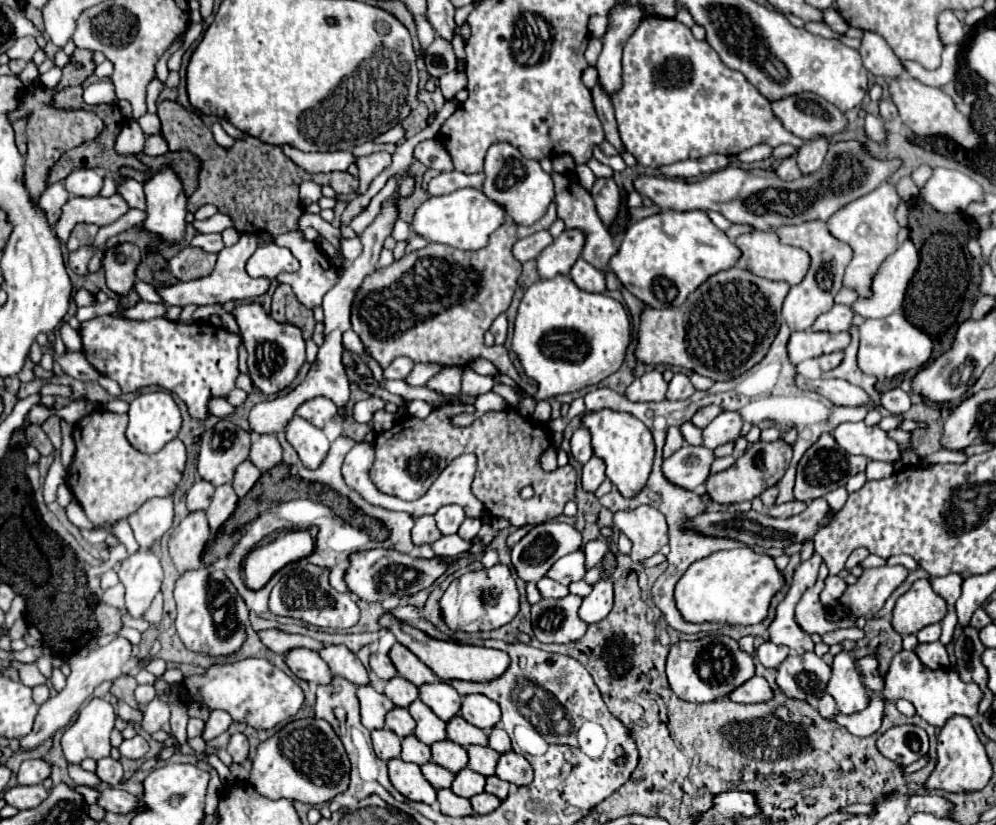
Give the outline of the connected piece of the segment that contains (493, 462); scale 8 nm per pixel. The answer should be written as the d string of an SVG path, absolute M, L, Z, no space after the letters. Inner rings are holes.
M444 406L432 410L426 418L404 416L396 420L390 430L380 432L374 440L376 462L370 470L370 478L378 490L394 494L400 500L418 500L454 458L474 454L478 468L472 482L472 494L484 504L492 518L506 518L516 528L524 524L536 526L558 518L564 512L564 504L576 496L576 474L546 474L540 468L540 456L550 446L548 430L532 418L518 414L516 408L486 412L464 428L454 426L452 418L464 412L472 414L474 408ZM524 486L534 488L530 500L520 496Z

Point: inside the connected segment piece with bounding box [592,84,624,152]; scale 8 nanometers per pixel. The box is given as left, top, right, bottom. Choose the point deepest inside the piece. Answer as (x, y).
(602, 103)

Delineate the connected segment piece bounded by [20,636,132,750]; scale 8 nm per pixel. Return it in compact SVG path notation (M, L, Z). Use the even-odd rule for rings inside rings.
M118 636L118 638L114 638L110 644L106 644L104 648L96 648L96 650L92 650L92 652L90 652L88 656L84 656L84 658L82 658L82 656L74 656L74 658L70 660L72 672L70 672L70 678L68 678L64 690L60 690L58 696L48 698L48 700L40 706L32 732L20 740L20 742L22 742L22 750L32 750L32 748L40 746L46 738L54 736L56 730L64 728L64 726L70 722L70 718L78 712L78 708L82 706L82 702L92 696L92 692L94 692L96 686L100 686L100 684L106 682L106 680L112 682L112 680L116 680L116 678L122 674L122 666L128 662L130 652L132 652L132 644L130 644L126 638L120 638L120 636Z

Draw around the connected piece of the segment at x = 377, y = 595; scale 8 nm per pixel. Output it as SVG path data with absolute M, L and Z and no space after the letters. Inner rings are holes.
M376 548L354 552L348 556L348 568L344 574L344 582L352 594L356 594L364 602L380 602L388 596L412 596L424 588L428 588L440 574L446 572L448 566L440 564L438 560L418 560L398 550Z

